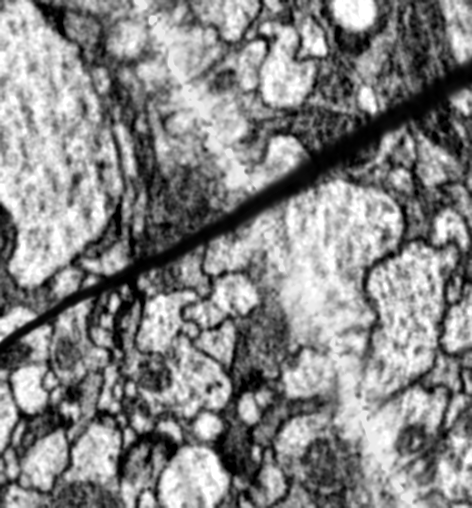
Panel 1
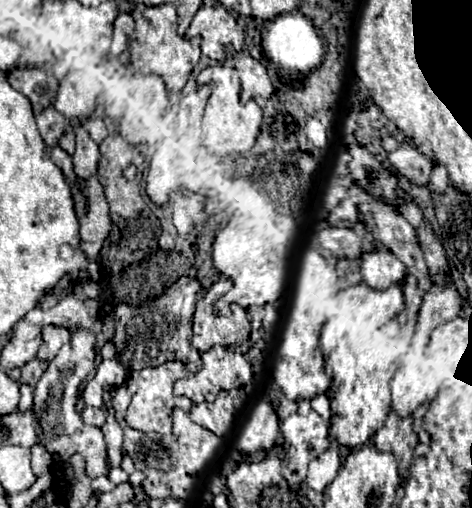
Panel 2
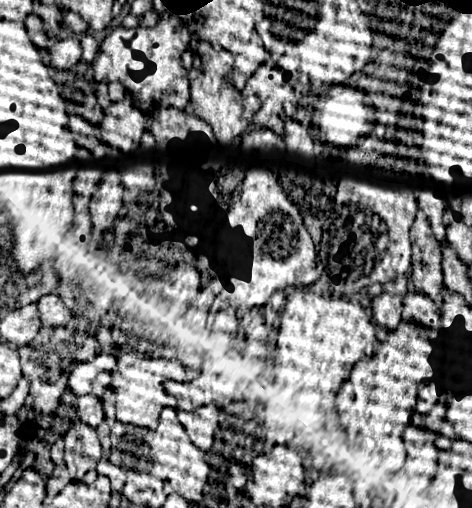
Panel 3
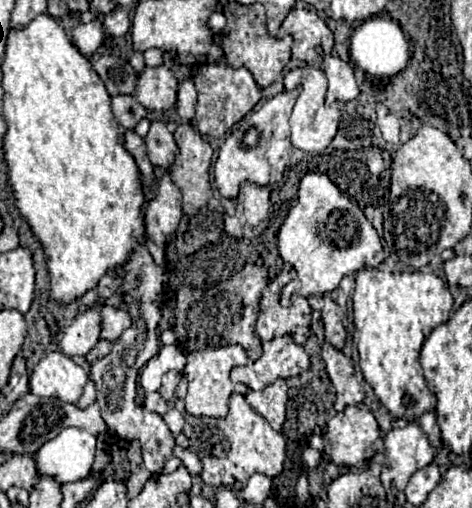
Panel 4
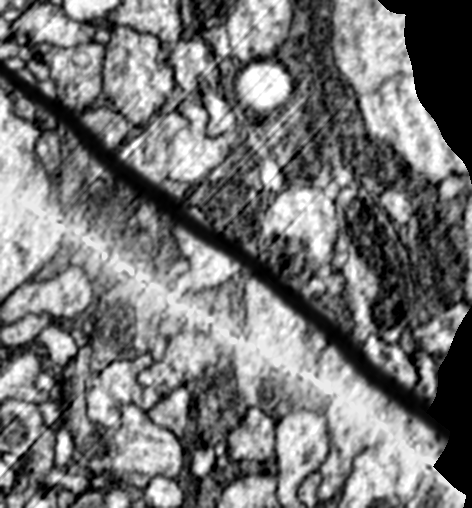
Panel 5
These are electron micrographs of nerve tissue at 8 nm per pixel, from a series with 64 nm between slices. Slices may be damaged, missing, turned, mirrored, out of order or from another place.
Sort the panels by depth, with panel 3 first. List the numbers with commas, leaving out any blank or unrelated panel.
3, 4, 2, 1, 5

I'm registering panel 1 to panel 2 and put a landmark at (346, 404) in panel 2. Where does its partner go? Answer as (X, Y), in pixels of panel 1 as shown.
(391, 349)

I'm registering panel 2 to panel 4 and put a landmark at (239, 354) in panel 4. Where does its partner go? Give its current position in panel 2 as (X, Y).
(178, 365)

